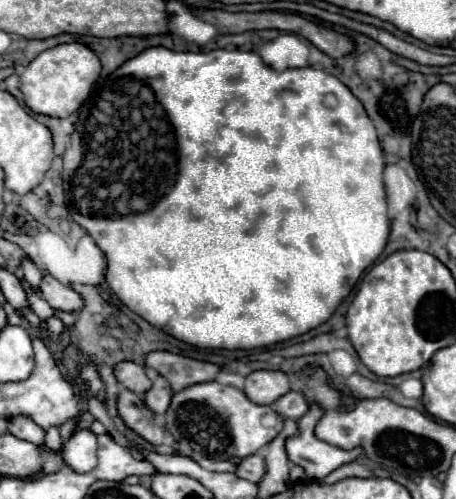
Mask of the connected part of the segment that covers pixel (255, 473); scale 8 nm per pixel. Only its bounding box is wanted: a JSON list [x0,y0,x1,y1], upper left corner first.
[236,455,266,483]

